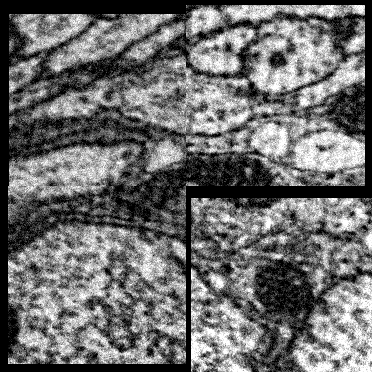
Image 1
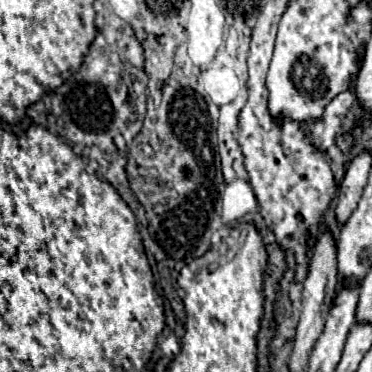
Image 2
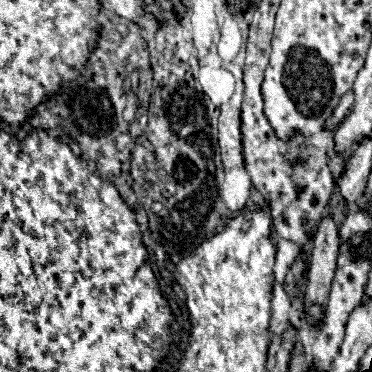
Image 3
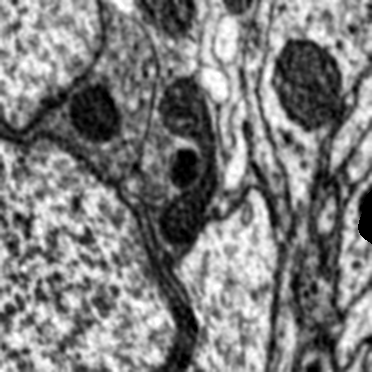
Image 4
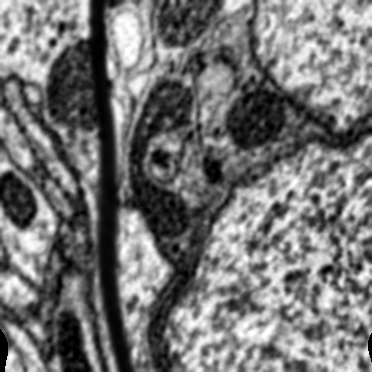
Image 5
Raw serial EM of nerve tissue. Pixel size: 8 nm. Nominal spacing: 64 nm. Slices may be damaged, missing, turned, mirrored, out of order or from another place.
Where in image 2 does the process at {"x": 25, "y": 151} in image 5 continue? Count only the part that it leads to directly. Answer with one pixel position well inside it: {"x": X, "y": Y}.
{"x": 351, "y": 189}

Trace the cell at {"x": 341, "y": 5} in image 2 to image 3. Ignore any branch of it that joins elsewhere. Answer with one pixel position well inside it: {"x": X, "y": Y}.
{"x": 324, "y": 29}

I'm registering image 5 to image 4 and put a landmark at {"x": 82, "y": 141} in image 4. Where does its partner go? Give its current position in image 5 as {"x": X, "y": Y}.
{"x": 274, "y": 141}

